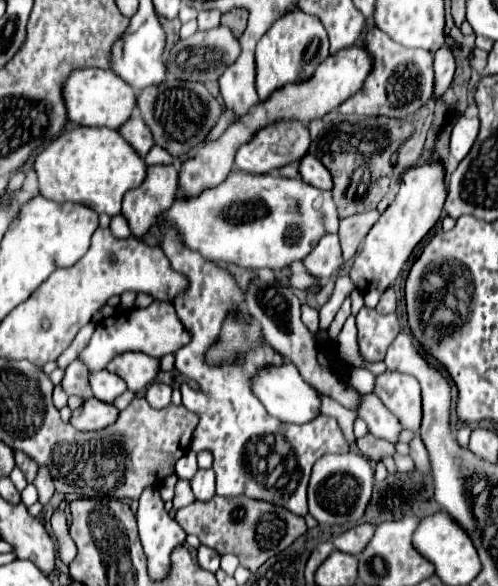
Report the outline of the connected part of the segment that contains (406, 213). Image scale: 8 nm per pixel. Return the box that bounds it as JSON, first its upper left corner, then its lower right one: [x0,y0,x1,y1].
[349,162,447,294]

